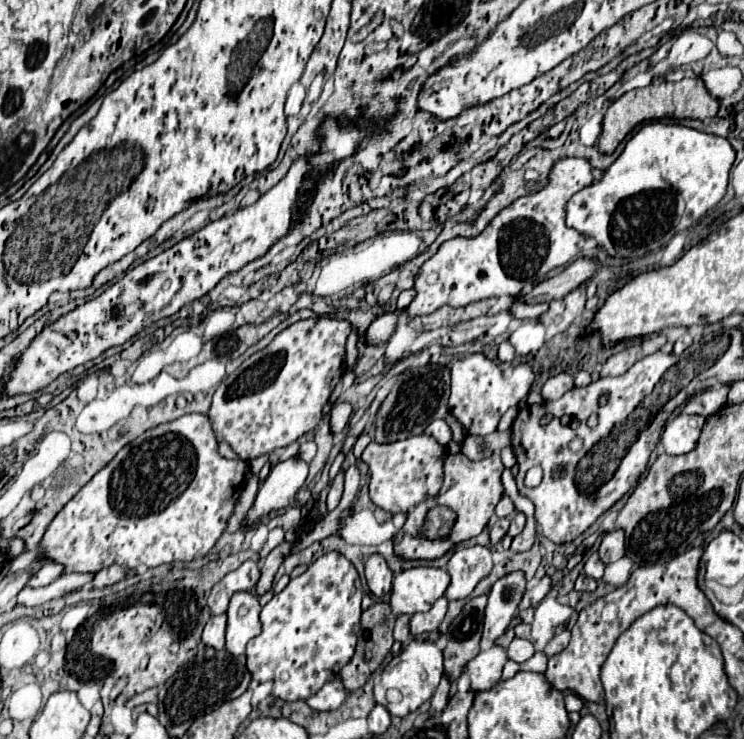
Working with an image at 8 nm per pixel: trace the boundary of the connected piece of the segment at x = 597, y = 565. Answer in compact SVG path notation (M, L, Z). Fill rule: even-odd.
M592 552L592 554L588 556L588 560L586 560L586 564L584 564L584 574L586 574L586 576L592 576L592 578L596 578L596 580L602 578L602 574L604 574L604 564L600 562L600 558L598 558L596 552Z

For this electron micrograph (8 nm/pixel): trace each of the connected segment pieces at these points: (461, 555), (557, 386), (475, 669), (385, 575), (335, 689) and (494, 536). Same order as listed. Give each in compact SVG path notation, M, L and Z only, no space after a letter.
M470 546L470 548L458 548L450 562L448 562L448 574L450 574L450 586L446 588L448 600L460 600L466 598L474 586L490 574L492 570L492 552L484 546Z
M566 372L562 374L556 374L552 378L546 380L546 384L542 386L542 400L544 402L552 402L552 400L558 400L562 398L570 388L574 388L574 378Z
M492 646L488 650L482 650L476 658L472 658L466 664L466 674L472 680L474 690L490 690L498 684L502 676L502 668L506 664L506 652L502 646Z
M372 554L366 558L366 580L368 580L368 588L370 592L380 598L382 594L386 594L392 588L392 570L388 568L384 556L380 554Z
M334 678L330 682L326 682L326 686L322 686L314 696L310 696L306 700L306 704L312 708L312 710L336 710L346 698L346 690L340 682L340 678Z
M498 518L498 520L490 526L490 540L492 540L492 544L496 544L496 542L502 540L502 536L508 532L508 524L510 524L508 518Z

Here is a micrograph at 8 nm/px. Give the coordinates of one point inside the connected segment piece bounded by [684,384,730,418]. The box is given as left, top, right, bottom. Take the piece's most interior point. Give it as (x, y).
(711, 400)

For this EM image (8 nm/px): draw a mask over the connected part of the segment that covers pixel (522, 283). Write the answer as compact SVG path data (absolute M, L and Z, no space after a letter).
M562 158L562 160L554 162L554 166L548 174L548 184L544 188L540 188L534 194L520 196L510 206L502 208L490 220L486 230L482 230L482 234L478 234L474 238L456 236L452 240L446 240L438 248L438 252L420 266L420 270L416 274L416 286L414 286L416 298L406 308L406 314L420 316L420 314L432 314L434 310L438 310L444 304L466 306L470 302L476 302L482 298L492 298L492 296L496 296L496 298L518 296L518 294L530 290L534 284L538 284L546 272L560 268L560 266L568 264L570 260L574 260L586 238L580 232L576 232L564 224L564 208L574 192L582 190L584 186L588 186L592 182L594 182L592 166L584 158Z

